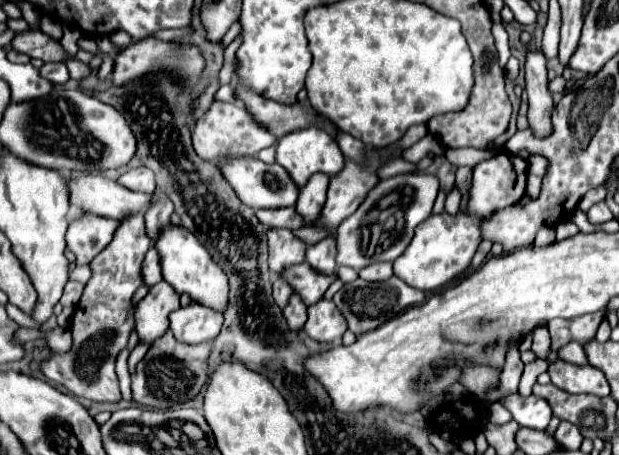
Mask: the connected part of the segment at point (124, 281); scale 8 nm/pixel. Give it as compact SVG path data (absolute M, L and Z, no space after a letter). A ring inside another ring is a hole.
M135 213L119 223L113 241L89 263L91 279L71 319L73 351L65 355L51 355L51 359L41 365L43 373L51 381L65 385L77 397L111 403L121 399L115 375L115 357L123 347L127 347L129 333L135 325L131 295L143 283L141 261L149 247L151 239L145 233L143 213Z

